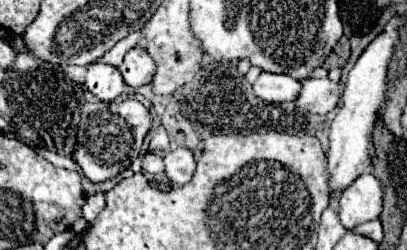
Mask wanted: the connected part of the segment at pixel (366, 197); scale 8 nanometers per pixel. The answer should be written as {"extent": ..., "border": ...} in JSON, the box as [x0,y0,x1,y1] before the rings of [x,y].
{"extent":[339,174,383,228],"border":[[[361,174],[339,198],[339,218],[345,228],[379,218],[383,210],[381,182],[371,174]]]}

